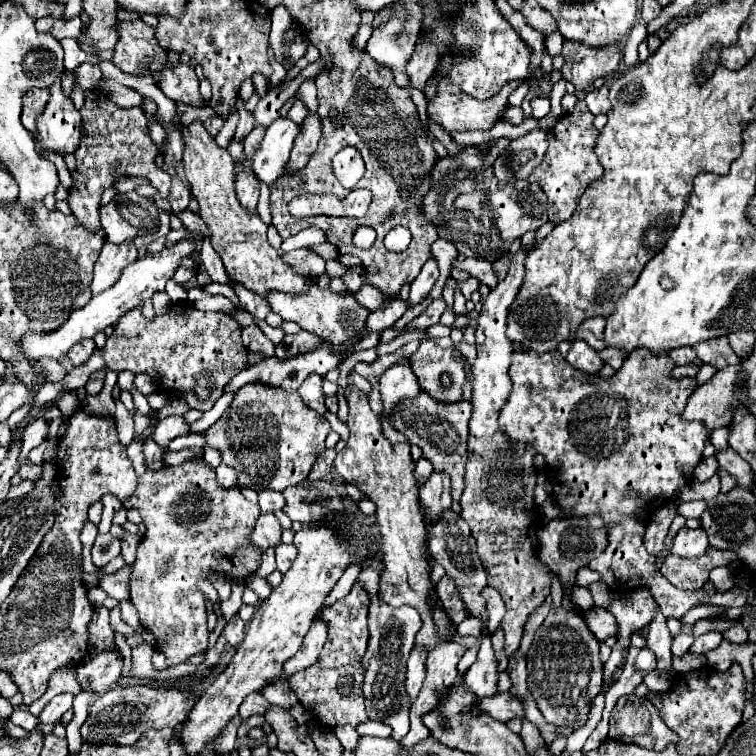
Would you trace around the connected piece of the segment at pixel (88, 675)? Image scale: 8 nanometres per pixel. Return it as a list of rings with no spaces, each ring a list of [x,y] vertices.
[[[106,651],[106,653],[88,653],[78,665],[76,665],[76,681],[80,683],[80,687],[84,691],[108,691],[118,679],[120,679],[120,671],[122,671],[124,659],[118,651]]]

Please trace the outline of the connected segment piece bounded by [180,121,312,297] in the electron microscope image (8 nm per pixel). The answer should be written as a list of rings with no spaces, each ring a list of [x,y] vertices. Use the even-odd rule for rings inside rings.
[[[200,121],[180,127],[184,141],[184,169],[186,179],[192,187],[192,197],[198,199],[198,213],[210,229],[210,243],[224,261],[226,273],[234,283],[244,285],[248,291],[254,291],[262,297],[268,297],[270,291],[282,291],[290,295],[300,295],[308,291],[310,277],[300,275],[288,263],[282,261],[280,253],[268,243],[266,231],[268,225],[260,219],[256,211],[246,211],[234,193],[232,183],[232,157],[224,147],[218,147],[214,137],[204,129]]]

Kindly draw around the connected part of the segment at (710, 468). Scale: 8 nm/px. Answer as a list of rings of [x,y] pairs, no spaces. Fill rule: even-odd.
[[[706,457],[706,459],[702,459],[700,461],[700,465],[696,467],[696,471],[694,471],[694,477],[696,479],[700,479],[700,481],[708,481],[714,473],[716,473],[716,457]]]

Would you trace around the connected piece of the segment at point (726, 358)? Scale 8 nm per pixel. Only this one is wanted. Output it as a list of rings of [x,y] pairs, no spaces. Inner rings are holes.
[[[720,337],[720,339],[710,339],[704,343],[696,343],[696,347],[692,347],[698,355],[698,359],[706,365],[714,365],[716,371],[724,369],[726,365],[738,365],[740,359],[738,355],[732,351],[732,347],[728,345],[728,337]]]

